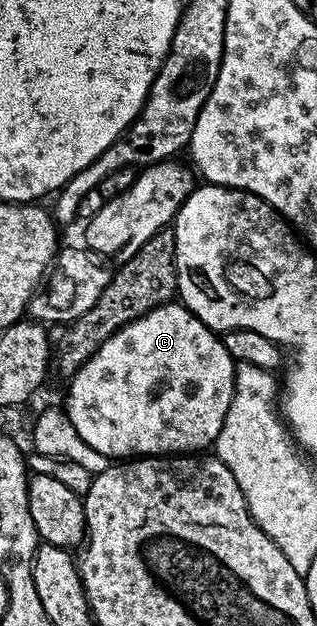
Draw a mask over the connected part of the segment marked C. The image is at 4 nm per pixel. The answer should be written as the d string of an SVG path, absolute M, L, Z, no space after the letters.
M180 301L165 302L112 334L68 379L71 424L82 440L110 460L205 452L216 443L233 399L235 363L224 341Z

